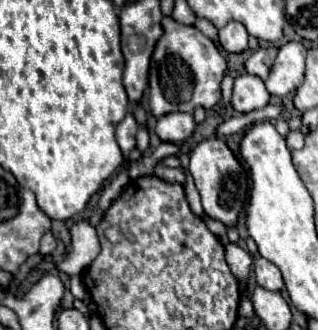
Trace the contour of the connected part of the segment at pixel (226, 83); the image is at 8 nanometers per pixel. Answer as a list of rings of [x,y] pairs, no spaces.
[[[225,71],[225,77],[221,81],[221,89],[223,89],[223,107],[219,109],[219,113],[223,115],[223,109],[229,105],[229,97],[231,97],[231,89],[233,89],[233,77],[229,71]]]

